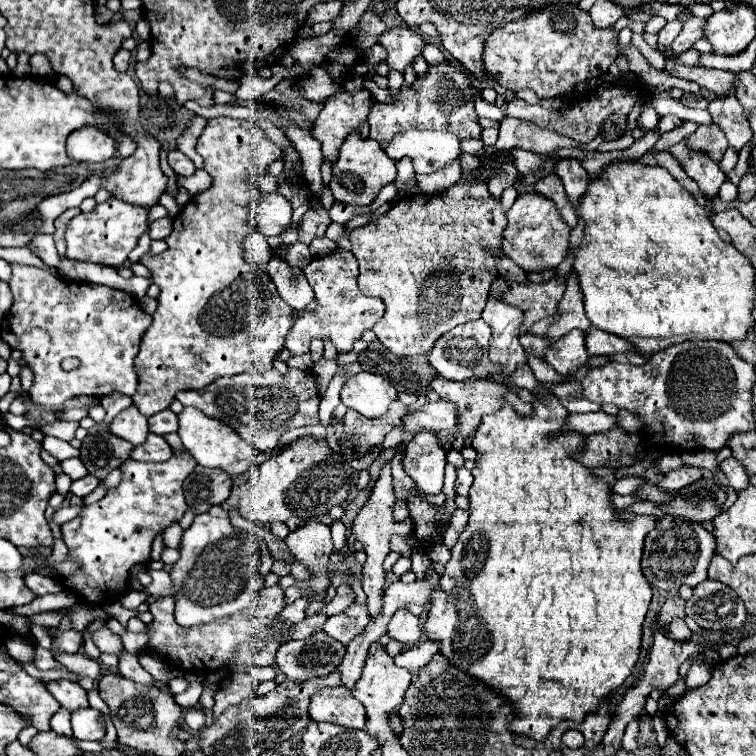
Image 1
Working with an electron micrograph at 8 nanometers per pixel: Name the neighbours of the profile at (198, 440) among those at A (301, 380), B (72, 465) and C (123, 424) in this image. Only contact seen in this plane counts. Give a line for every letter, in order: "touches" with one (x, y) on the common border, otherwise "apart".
A: touches (224, 423)
B: apart
C: apart

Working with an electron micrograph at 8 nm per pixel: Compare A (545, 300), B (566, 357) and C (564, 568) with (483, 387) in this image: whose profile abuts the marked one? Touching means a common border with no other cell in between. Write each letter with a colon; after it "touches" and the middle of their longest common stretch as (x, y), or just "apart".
A: apart
B: apart
C: touches (498, 408)

